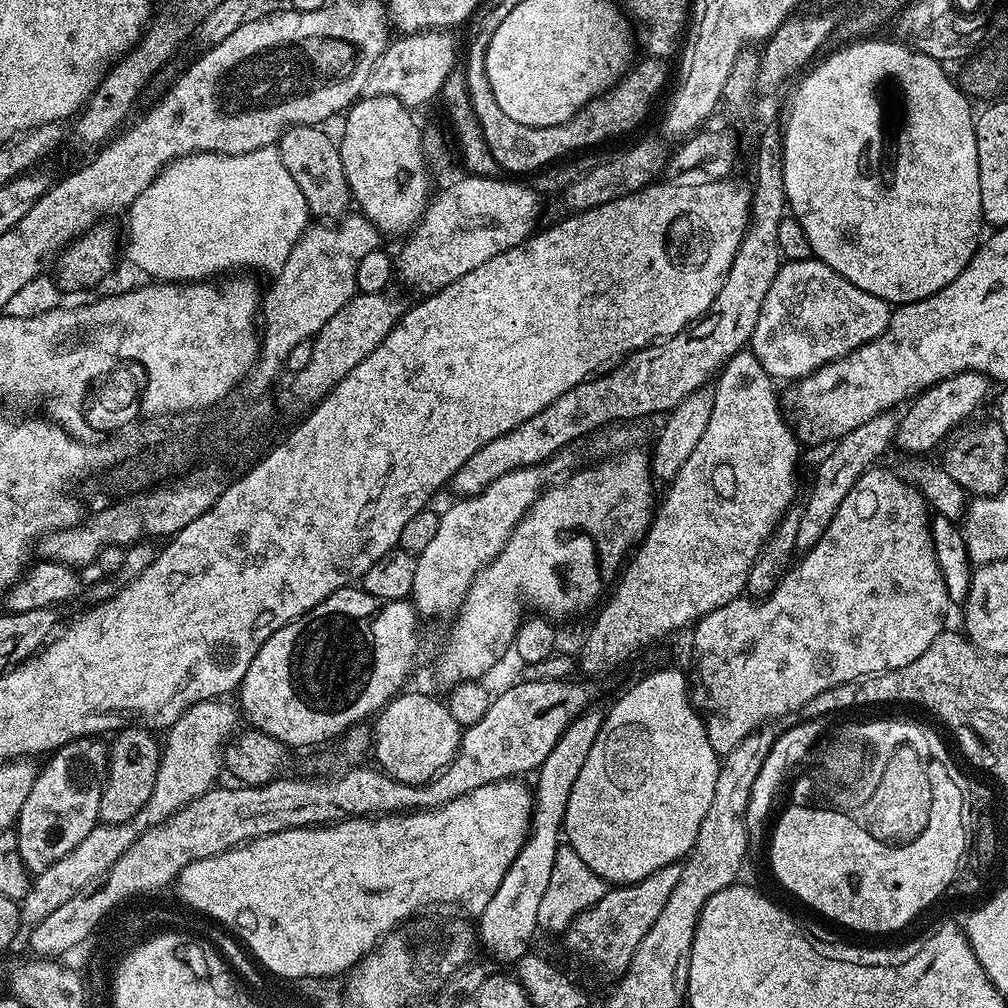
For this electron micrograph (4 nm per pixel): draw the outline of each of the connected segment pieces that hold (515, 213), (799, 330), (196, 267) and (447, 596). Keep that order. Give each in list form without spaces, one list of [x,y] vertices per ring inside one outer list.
[[[471,174],[461,175],[461,180],[456,180],[449,186],[445,192],[440,192],[431,197],[427,211],[424,212],[424,219],[408,233],[404,244],[400,248],[400,260],[398,256],[398,276],[405,280],[408,284],[413,284],[414,287],[420,291],[420,294],[431,294],[434,292],[440,292],[446,286],[450,286],[455,280],[460,280],[466,274],[470,274],[470,270],[478,270],[478,266],[482,266],[486,262],[490,262],[490,258],[494,258],[498,254],[502,254],[506,250],[516,248],[520,244],[524,243],[529,236],[533,235],[537,231],[538,225],[536,223],[540,220],[540,200],[542,200],[541,193],[538,193],[529,186],[527,183],[515,184],[515,179],[501,178],[500,176],[473,176]]]
[[[790,260],[781,263],[762,301],[750,350],[773,381],[795,382],[881,336],[888,328],[889,315],[886,301],[858,290],[820,260]]]
[[[279,147],[259,148],[250,150],[241,156],[225,156],[222,152],[194,152],[191,156],[183,156],[177,160],[171,160],[166,164],[159,174],[142,190],[142,194],[126,210],[128,216],[128,241],[123,241],[122,252],[128,255],[128,260],[140,272],[145,272],[145,277],[156,282],[167,282],[170,284],[187,284],[189,282],[208,282],[221,274],[228,274],[231,268],[257,268],[260,272],[275,274],[286,266],[286,258],[290,258],[290,250],[302,238],[302,234],[307,230],[310,223],[310,213],[306,206],[306,198],[302,198],[302,190],[298,190],[298,185],[294,178],[290,178],[290,170],[282,166]]]
[[[568,454],[510,470],[500,478],[494,478],[494,482],[478,494],[457,499],[457,504],[439,513],[440,521],[434,538],[416,556],[410,599],[421,617],[444,616],[459,609],[474,578],[504,549],[514,526],[518,526],[531,504],[553,483],[552,472],[567,473],[573,467],[571,458],[564,455]]]

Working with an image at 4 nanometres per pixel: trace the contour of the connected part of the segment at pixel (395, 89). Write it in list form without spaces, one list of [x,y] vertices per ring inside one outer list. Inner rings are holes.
[[[448,30],[397,35],[378,58],[374,70],[370,70],[367,95],[398,98],[398,102],[413,110],[419,110],[423,104],[428,104],[431,100],[435,101],[446,78],[457,67],[456,40],[452,35]]]

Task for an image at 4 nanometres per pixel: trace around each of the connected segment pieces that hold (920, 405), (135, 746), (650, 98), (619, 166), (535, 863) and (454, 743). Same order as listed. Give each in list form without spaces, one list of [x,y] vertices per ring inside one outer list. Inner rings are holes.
[[[959,372],[925,388],[907,405],[908,413],[899,417],[895,447],[908,452],[904,454],[928,454],[931,448],[939,449],[949,433],[957,429],[964,422],[962,420],[987,398],[988,384],[989,377],[983,372]]]
[[[129,726],[119,729],[111,737],[108,749],[108,776],[104,780],[100,803],[100,820],[103,823],[121,824],[132,820],[134,814],[138,814],[138,810],[146,806],[146,798],[150,798],[150,790],[154,790],[154,778],[158,778],[162,751],[161,741],[152,736],[155,735],[143,726]]]
[[[476,68],[476,72],[463,73],[466,78],[466,86],[472,84],[472,89],[468,91],[470,102],[474,106],[474,114],[478,114],[478,123],[482,126],[482,134],[486,134],[486,146],[490,146],[490,154],[494,154],[494,162],[498,162],[498,166],[508,174],[516,174],[512,172],[535,174],[541,169],[563,161],[562,158],[567,152],[576,152],[579,148],[592,148],[595,144],[603,145],[608,142],[608,132],[614,132],[618,138],[623,137],[626,132],[634,131],[647,118],[648,107],[653,106],[657,99],[652,92],[648,92],[648,84],[644,84],[644,92],[636,92],[636,88],[640,88],[640,84],[625,84],[624,82],[624,88],[618,88],[620,92],[617,92],[614,86],[609,88],[603,96],[597,96],[590,101],[592,108],[586,105],[578,114],[574,114],[574,118],[570,118],[558,126],[535,128],[534,126],[522,126],[522,122],[514,122],[514,118],[502,114],[502,106],[498,106],[498,102],[494,102],[494,94],[490,90],[486,70],[480,72],[480,68]]]
[[[644,140],[641,144],[636,144],[633,148],[628,148],[625,152],[620,152],[617,156],[594,165],[581,180],[573,179],[563,189],[562,195],[564,195],[564,204],[568,207],[567,211],[572,214],[588,212],[591,208],[597,208],[606,202],[614,202],[618,198],[629,196],[648,187],[659,177],[656,176],[659,172],[665,171],[669,155],[669,149],[664,149],[658,141]]]
[[[589,706],[577,714],[546,760],[540,764],[534,779],[534,799],[532,802],[532,824],[528,828],[528,837],[518,850],[518,858],[510,862],[510,870],[498,882],[498,890],[486,902],[486,910],[478,917],[478,944],[485,948],[496,960],[508,966],[529,955],[528,943],[532,934],[538,930],[538,906],[542,906],[542,894],[546,894],[546,885],[550,883],[550,874],[554,871],[554,858],[562,847],[562,829],[566,806],[570,802],[570,790],[574,790],[574,781],[578,779],[578,770],[598,738],[598,730],[604,725],[605,709]]]
[[[401,691],[375,713],[376,725],[371,725],[371,751],[376,751],[375,763],[398,782],[425,784],[434,780],[456,757],[462,726],[450,714],[443,699],[435,700],[424,692]]]

